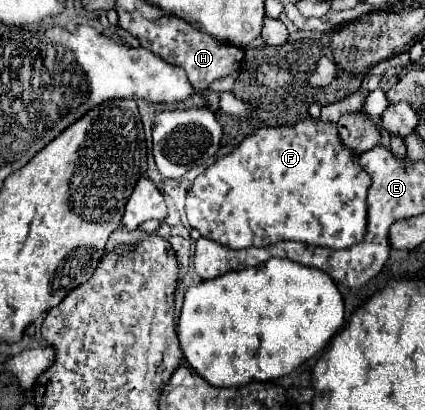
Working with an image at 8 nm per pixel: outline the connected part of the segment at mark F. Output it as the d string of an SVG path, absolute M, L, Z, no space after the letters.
M300 119L296 125L258 127L232 153L218 157L198 175L186 195L188 223L204 237L230 249L264 247L278 241L300 241L330 249L346 249L366 235L366 193L372 177L358 163L358 155L344 147L336 123Z

